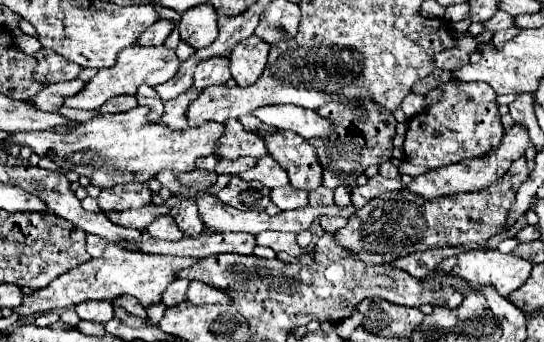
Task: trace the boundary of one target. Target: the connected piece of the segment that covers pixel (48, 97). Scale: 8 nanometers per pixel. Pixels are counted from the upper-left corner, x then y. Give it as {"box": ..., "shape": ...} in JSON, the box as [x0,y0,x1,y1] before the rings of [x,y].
{"box":[31,79,87,111],"shape":[[[77,79],[77,81],[65,81],[65,83],[53,83],[53,85],[47,85],[45,89],[41,89],[41,93],[37,93],[37,97],[33,97],[31,101],[39,109],[57,111],[57,109],[63,107],[63,103],[65,103],[67,97],[73,97],[79,91],[83,91],[85,85],[87,83],[81,81],[81,79]]]}

